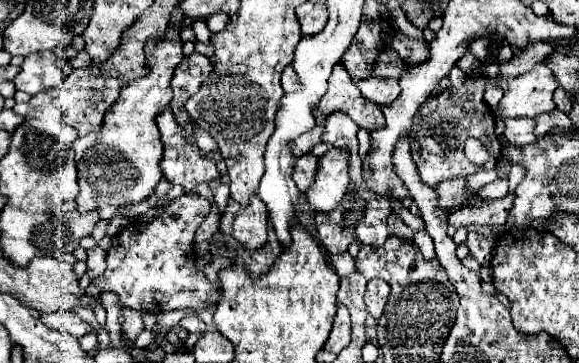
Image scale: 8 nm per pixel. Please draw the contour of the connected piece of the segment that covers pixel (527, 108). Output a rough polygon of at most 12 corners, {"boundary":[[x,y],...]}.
{"boundary":[[546,65],[516,77],[496,119],[552,111],[558,87]]}

